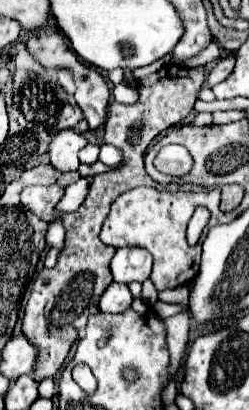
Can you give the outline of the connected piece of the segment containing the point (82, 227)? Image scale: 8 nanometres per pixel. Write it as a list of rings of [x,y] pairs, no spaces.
[[[165,66],[159,72],[139,80],[133,76],[131,70],[125,70],[125,82],[135,84],[139,100],[133,106],[125,106],[125,104],[109,106],[109,116],[105,122],[105,136],[103,136],[107,144],[123,152],[123,160],[119,166],[93,176],[91,182],[95,182],[95,190],[89,190],[89,196],[81,204],[81,208],[73,214],[63,214],[60,217],[65,226],[65,248],[59,254],[55,268],[43,270],[37,276],[25,308],[23,334],[39,348],[39,360],[33,372],[33,378],[37,382],[43,378],[53,378],[57,374],[73,342],[77,340],[79,330],[85,328],[87,318],[99,312],[97,308],[99,298],[103,290],[113,282],[109,262],[115,254],[115,248],[105,246],[99,240],[99,230],[103,226],[103,220],[109,214],[109,206],[119,194],[135,186],[153,186],[159,190],[165,188],[163,184],[157,184],[153,178],[147,176],[143,166],[143,154],[155,136],[159,136],[163,130],[181,122],[185,116],[191,114],[195,94],[205,82],[205,68]]]

